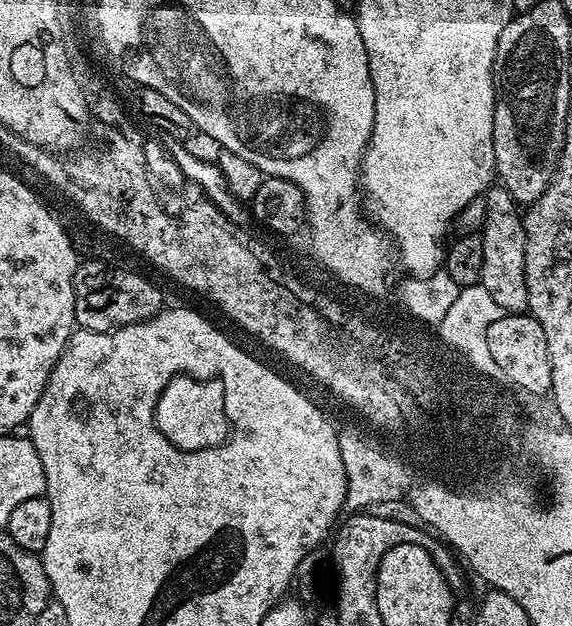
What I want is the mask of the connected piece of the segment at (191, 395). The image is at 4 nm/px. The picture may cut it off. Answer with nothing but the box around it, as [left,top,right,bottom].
[155,374,230,450]

